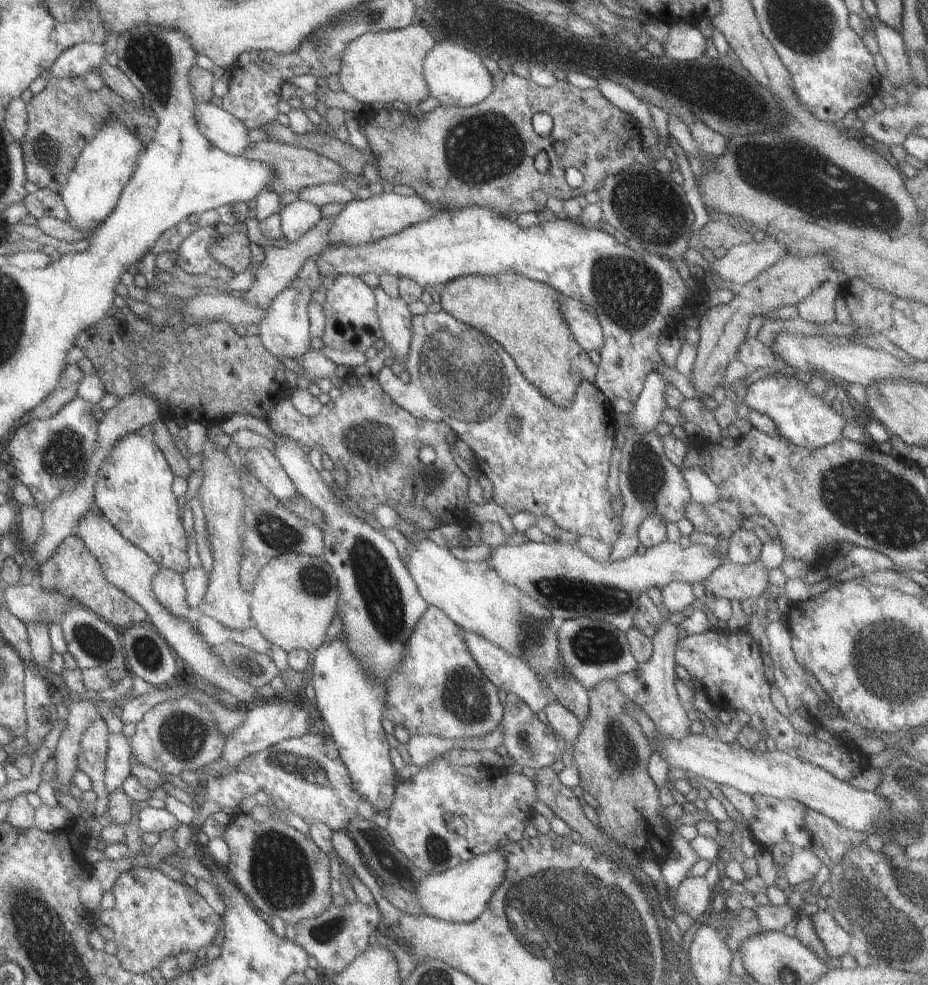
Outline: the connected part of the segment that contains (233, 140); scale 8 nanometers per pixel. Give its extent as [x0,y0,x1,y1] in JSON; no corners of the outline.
[193,102,251,155]

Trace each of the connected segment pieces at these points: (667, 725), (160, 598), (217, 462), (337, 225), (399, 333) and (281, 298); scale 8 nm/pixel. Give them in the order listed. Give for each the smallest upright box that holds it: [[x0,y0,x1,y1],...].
[[612,619,690,739],[150,567,189,617],[196,439,252,631],[326,192,447,246],[374,286,411,363],[257,275,311,360]]

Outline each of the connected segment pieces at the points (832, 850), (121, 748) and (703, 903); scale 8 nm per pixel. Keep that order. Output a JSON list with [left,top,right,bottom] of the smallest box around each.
[[802,809,866,869],[102,733,130,795],[673,877,713,920]]

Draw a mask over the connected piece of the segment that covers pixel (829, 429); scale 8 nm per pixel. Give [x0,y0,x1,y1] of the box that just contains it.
[742,374,844,449]

